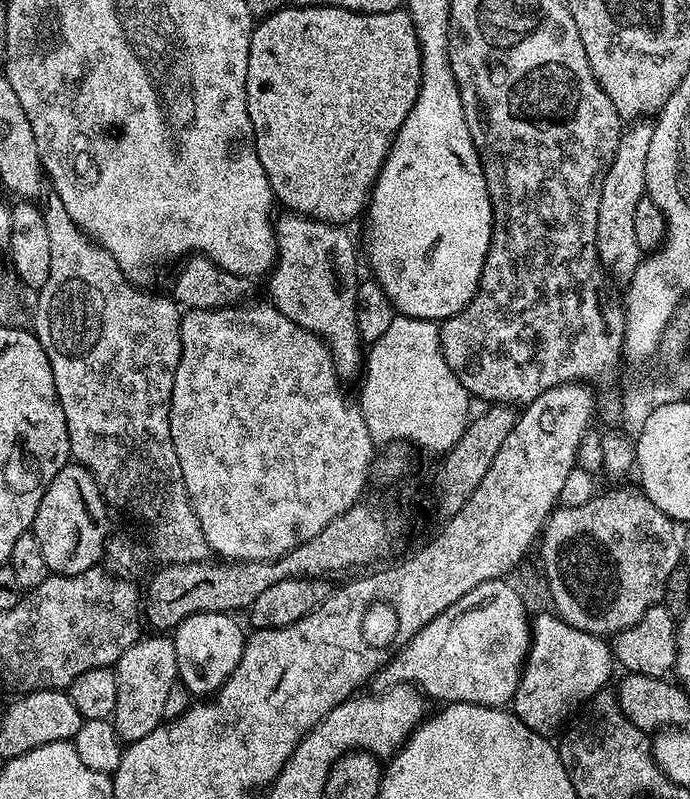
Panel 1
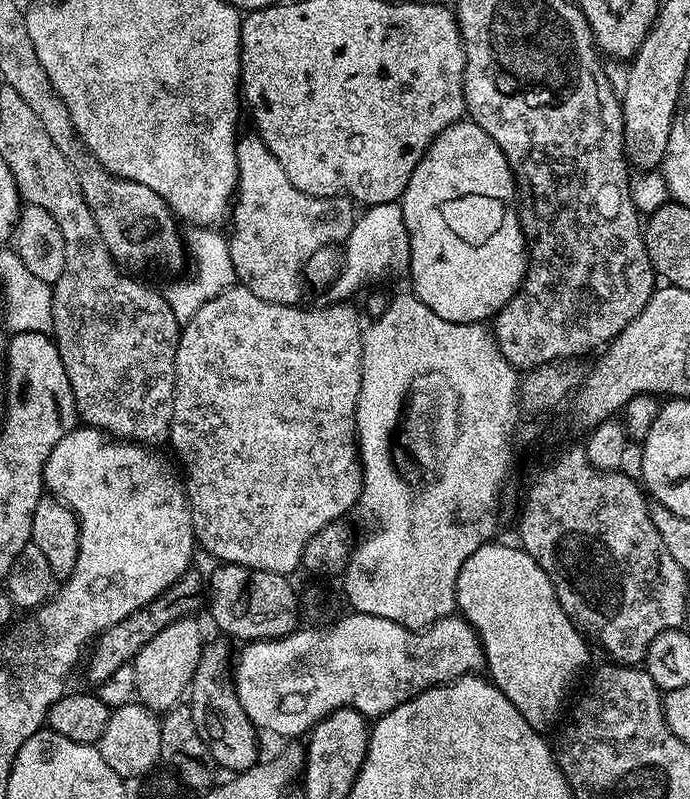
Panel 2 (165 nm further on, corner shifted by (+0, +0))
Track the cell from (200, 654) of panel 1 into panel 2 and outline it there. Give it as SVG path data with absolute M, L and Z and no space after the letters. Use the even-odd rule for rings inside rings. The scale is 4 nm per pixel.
M209 641L203 650L198 662L198 668L195 670L194 678L189 684L187 705L191 710L194 719L194 726L198 729L198 734L205 742L207 749L210 750L211 756L214 758L217 767L230 770L229 773L235 774L243 772L245 768L252 768L258 761L258 732L254 724L249 721L248 715L242 709L242 704L238 701L235 683L232 681L230 673L232 653L226 643Z

